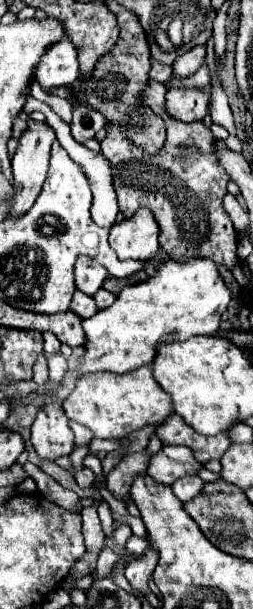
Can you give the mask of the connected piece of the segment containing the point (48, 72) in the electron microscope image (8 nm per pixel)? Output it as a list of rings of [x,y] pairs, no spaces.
[[[68,35],[46,47],[36,67],[36,79],[42,89],[68,87],[80,77],[78,47]]]

